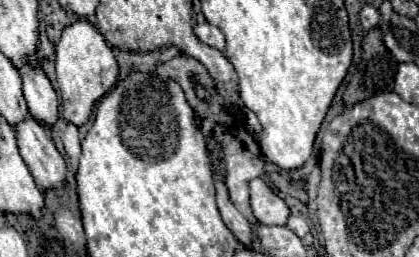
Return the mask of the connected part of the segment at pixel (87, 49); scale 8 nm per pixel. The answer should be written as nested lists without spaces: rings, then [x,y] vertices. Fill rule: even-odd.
[[[79,18],[71,26],[67,26],[55,46],[57,62],[55,62],[55,72],[57,72],[57,84],[59,84],[59,94],[63,100],[63,116],[71,124],[85,124],[93,104],[101,100],[119,80],[119,66],[117,60],[107,46],[107,40],[103,34],[97,30],[97,26],[85,18]]]

